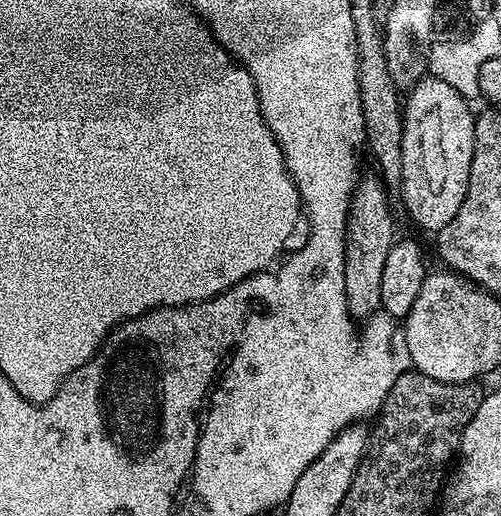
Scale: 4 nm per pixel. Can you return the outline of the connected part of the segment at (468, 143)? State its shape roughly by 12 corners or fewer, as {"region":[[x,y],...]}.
{"region":[[425,77],[402,103],[403,206],[423,230],[457,216],[476,115]]}

